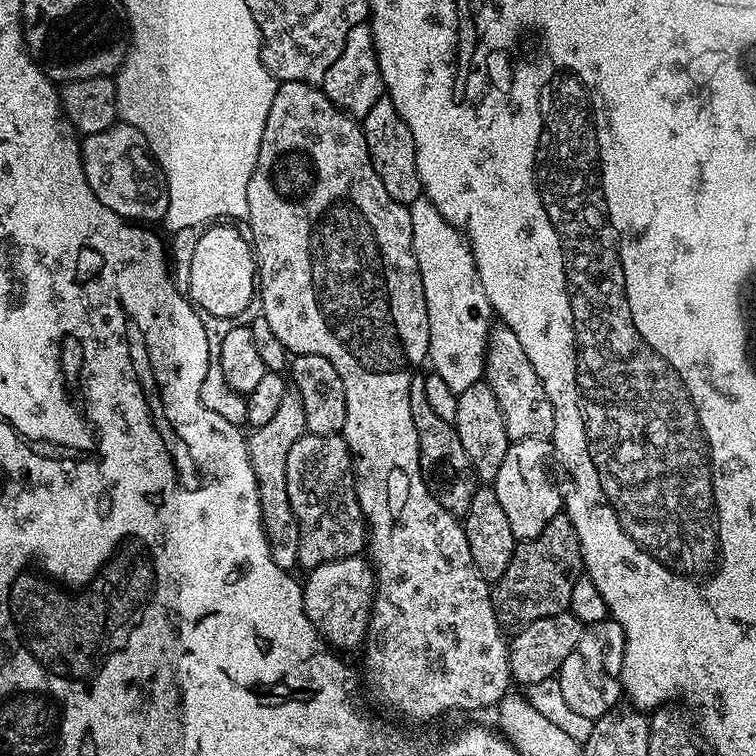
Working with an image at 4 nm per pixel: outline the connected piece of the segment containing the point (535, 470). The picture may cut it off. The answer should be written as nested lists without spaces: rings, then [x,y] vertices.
[[[526,438],[525,440],[514,440],[511,441],[508,445],[508,449],[506,450],[506,458],[502,458],[502,467],[498,470],[498,474],[496,475],[494,481],[494,487],[496,489],[496,493],[498,494],[498,506],[502,506],[503,512],[506,514],[507,520],[510,522],[510,530],[514,530],[514,538],[518,542],[523,542],[529,540],[530,538],[538,538],[538,534],[542,534],[542,530],[546,530],[546,526],[549,522],[555,518],[555,516],[561,515],[562,512],[562,492],[560,496],[560,492],[558,489],[552,485],[552,480],[548,477],[548,468],[544,465],[544,459],[547,458],[549,452],[550,456],[550,444],[548,440],[539,440],[538,438]]]

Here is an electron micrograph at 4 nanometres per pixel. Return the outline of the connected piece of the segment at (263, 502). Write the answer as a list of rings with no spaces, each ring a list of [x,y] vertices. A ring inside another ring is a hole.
[[[288,390],[285,391],[282,406],[278,406],[274,418],[270,418],[270,422],[262,426],[252,428],[247,437],[250,466],[254,466],[254,478],[258,482],[258,502],[262,506],[262,522],[270,546],[270,558],[274,558],[274,566],[282,566],[289,570],[295,569],[300,559],[298,518],[294,518],[290,494],[286,494],[286,454],[290,454],[290,446],[294,446],[294,442],[298,442],[298,438],[302,438],[307,431],[302,398],[295,390]]]

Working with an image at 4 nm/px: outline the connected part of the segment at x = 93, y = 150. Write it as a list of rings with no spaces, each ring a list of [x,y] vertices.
[[[117,122],[106,130],[98,130],[98,134],[84,136],[80,145],[80,157],[86,182],[90,182],[90,190],[94,190],[102,206],[133,222],[163,221],[168,205],[164,171],[148,149],[146,138],[134,126]]]

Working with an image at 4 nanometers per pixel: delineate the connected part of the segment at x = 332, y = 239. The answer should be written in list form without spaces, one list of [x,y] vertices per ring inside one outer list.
[[[289,80],[283,81],[275,89],[274,98],[270,102],[270,108],[266,114],[266,130],[262,130],[262,146],[258,150],[258,162],[254,166],[254,174],[250,174],[250,186],[246,190],[246,202],[248,203],[248,214],[246,217],[246,224],[252,227],[252,234],[250,232],[250,243],[255,253],[255,263],[258,269],[258,304],[260,302],[259,311],[265,316],[270,327],[274,332],[282,346],[287,349],[289,353],[296,356],[305,356],[306,354],[318,354],[322,358],[326,358],[334,366],[334,370],[338,370],[338,378],[342,378],[342,386],[346,394],[346,422],[344,423],[343,438],[346,446],[352,451],[352,472],[356,476],[356,493],[358,494],[358,502],[362,506],[362,514],[364,515],[365,522],[368,523],[368,542],[366,545],[367,555],[370,557],[372,571],[376,573],[376,601],[372,604],[372,618],[368,621],[368,634],[366,637],[366,649],[368,653],[364,656],[364,676],[368,679],[368,688],[372,691],[372,696],[384,708],[389,708],[392,712],[401,712],[404,716],[409,716],[414,723],[420,724],[423,720],[432,720],[435,716],[440,716],[443,712],[476,712],[479,708],[488,708],[488,710],[495,709],[496,705],[500,703],[503,696],[509,695],[510,688],[508,684],[513,683],[512,671],[510,670],[510,662],[508,661],[508,645],[509,641],[506,639],[505,629],[501,628],[498,618],[494,614],[494,606],[492,605],[492,593],[490,591],[489,581],[482,578],[482,574],[478,570],[478,566],[474,566],[474,558],[470,554],[470,542],[466,542],[466,534],[464,533],[464,525],[457,517],[453,516],[451,512],[447,512],[444,507],[437,502],[428,492],[428,487],[424,484],[424,475],[420,469],[420,439],[418,438],[418,430],[414,430],[414,418],[410,418],[410,382],[416,368],[420,363],[425,363],[428,354],[428,311],[426,310],[426,294],[422,286],[422,278],[418,274],[418,262],[414,258],[414,250],[412,249],[412,227],[410,226],[410,214],[405,205],[394,202],[394,198],[390,198],[390,194],[386,194],[386,186],[382,186],[382,178],[378,178],[378,174],[374,170],[374,166],[370,162],[370,154],[366,146],[366,138],[364,137],[363,127],[353,117],[349,116],[347,112],[342,111],[341,108],[336,108],[334,102],[330,102],[330,98],[326,98],[326,94],[316,86],[311,84],[303,84],[302,82],[290,82]]]

